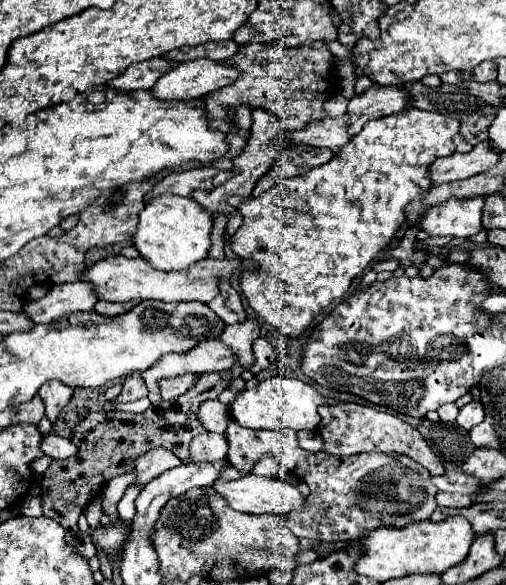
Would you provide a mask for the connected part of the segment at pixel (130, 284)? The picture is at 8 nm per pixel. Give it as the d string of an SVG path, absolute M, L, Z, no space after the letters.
M121 255L115 257L107 257L101 259L89 267L85 267L85 271L81 273L81 281L93 283L93 291L101 301L131 301L131 299L159 299L159 301L201 301L201 303L209 303L215 295L217 295L217 285L221 277L231 277L233 273L239 275L243 269L247 269L251 265L251 261L243 261L243 259L223 259L223 261L213 261L213 259L205 259L199 261L187 269L181 271L155 271L153 267L149 267L145 261L141 261L141 257L137 259L127 259Z

